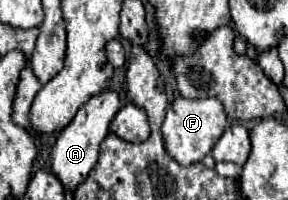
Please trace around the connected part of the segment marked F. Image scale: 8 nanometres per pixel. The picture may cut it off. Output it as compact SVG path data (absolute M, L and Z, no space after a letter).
M177 97L169 105L167 117L163 121L165 149L181 165L197 163L213 149L213 143L217 143L217 139L223 135L225 125L227 125L227 115L225 115L223 103L219 99L215 99L215 97L207 97L207 99Z

